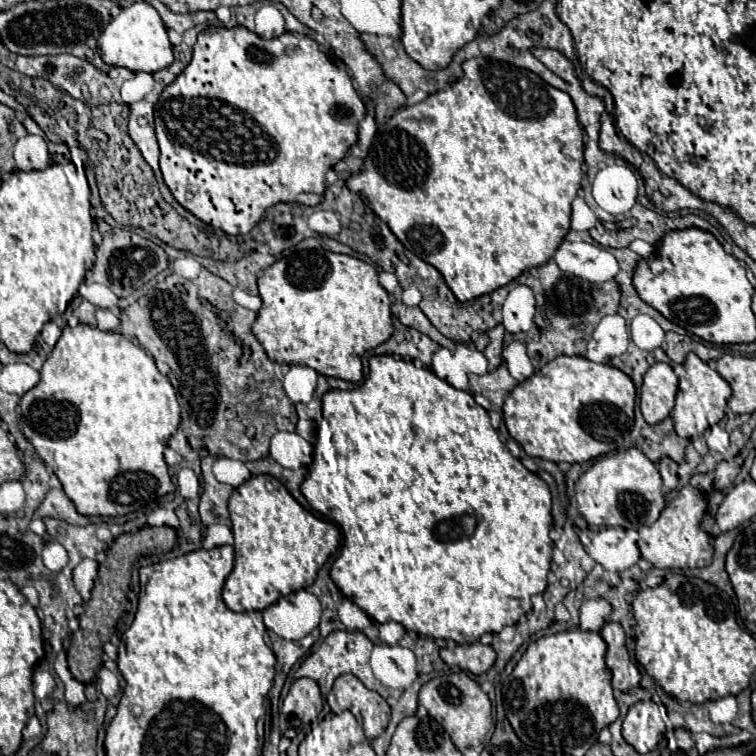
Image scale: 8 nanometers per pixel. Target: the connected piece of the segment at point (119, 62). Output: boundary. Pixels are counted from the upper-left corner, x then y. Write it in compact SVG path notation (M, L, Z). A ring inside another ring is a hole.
M133 2L131 6L123 8L119 16L111 20L111 24L103 30L101 38L97 40L97 48L101 60L109 66L123 66L133 72L159 72L173 64L173 50L167 38L167 28L153 6L147 2Z

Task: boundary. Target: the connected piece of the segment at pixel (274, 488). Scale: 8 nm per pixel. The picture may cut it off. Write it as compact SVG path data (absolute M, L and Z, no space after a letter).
M259 474L251 476L247 482L243 482L239 488L233 490L229 498L229 518L233 524L235 534L235 568L227 576L223 586L223 600L233 612L245 612L245 610L263 610L281 596L287 596L291 592L297 592L301 588L309 588L319 572L319 568L325 564L325 560L337 550L339 546L339 528L333 522L325 522L315 518L311 512L307 512L285 488L275 480L273 476Z

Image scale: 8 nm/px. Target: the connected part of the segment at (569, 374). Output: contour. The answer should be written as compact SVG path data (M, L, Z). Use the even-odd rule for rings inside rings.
M557 356L531 378L517 384L503 404L505 426L529 456L551 462L587 462L601 454L619 450L633 428L635 386L627 374L609 364L595 364L583 356Z

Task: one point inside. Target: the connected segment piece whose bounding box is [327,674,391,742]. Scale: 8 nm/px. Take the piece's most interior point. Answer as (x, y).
(372, 712)

